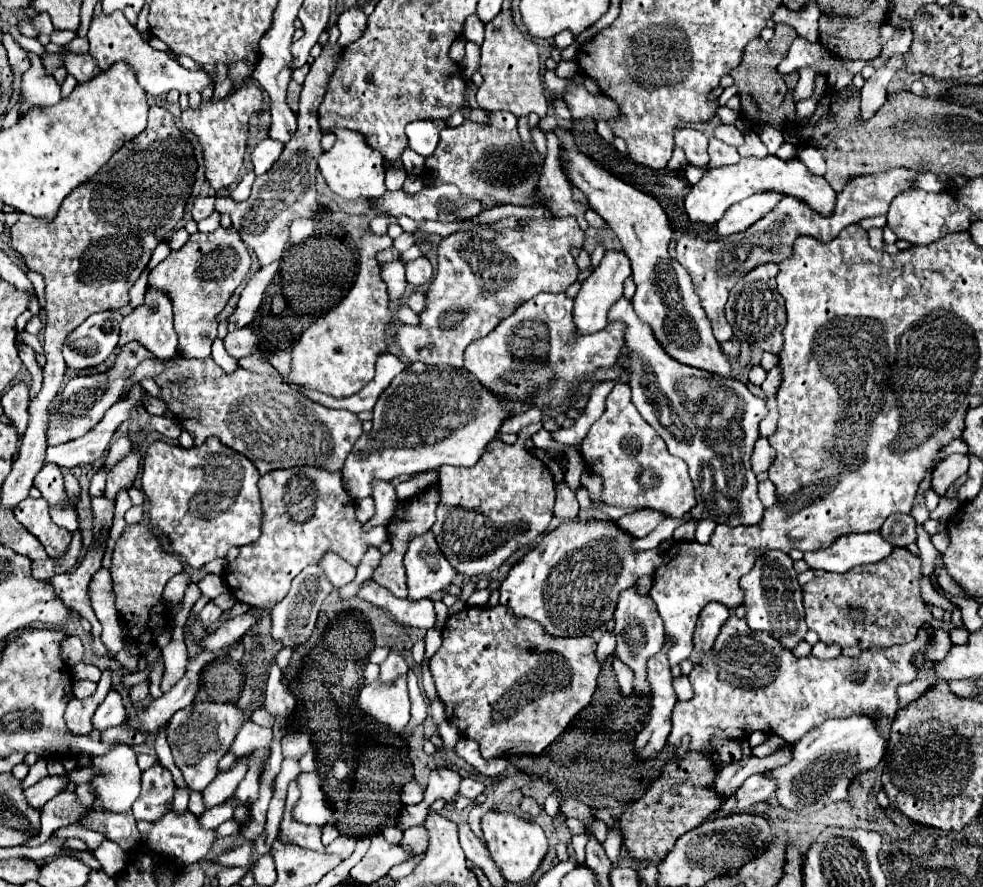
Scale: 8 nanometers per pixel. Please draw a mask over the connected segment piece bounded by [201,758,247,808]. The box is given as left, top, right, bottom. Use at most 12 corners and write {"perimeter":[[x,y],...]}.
{"perimeter":[[239,758],[201,792],[205,808],[229,800],[247,772]]}

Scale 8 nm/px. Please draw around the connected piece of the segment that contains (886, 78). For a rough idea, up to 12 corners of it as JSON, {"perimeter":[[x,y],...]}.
{"perimeter":[[891,58],[861,88],[859,122],[883,106],[887,86],[903,58]]}

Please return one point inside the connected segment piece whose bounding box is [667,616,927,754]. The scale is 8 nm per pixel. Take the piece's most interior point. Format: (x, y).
(747, 682)

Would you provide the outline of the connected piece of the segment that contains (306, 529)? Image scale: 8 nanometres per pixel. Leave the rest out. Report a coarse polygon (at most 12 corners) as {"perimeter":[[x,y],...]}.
{"perimeter":[[341,472],[259,480],[261,536],[225,580],[275,606],[325,552],[357,566],[387,540],[363,530]]}

